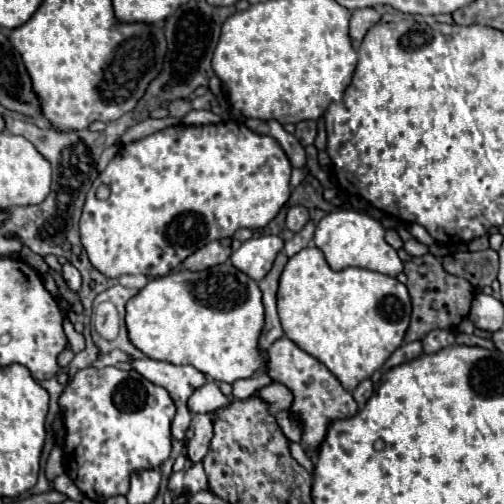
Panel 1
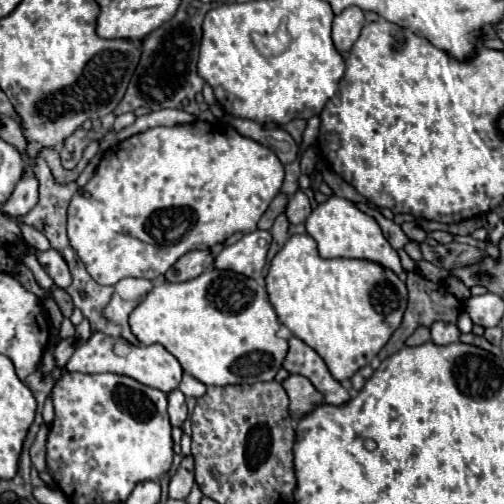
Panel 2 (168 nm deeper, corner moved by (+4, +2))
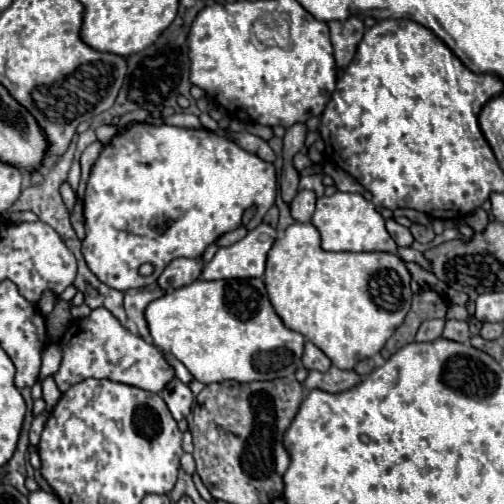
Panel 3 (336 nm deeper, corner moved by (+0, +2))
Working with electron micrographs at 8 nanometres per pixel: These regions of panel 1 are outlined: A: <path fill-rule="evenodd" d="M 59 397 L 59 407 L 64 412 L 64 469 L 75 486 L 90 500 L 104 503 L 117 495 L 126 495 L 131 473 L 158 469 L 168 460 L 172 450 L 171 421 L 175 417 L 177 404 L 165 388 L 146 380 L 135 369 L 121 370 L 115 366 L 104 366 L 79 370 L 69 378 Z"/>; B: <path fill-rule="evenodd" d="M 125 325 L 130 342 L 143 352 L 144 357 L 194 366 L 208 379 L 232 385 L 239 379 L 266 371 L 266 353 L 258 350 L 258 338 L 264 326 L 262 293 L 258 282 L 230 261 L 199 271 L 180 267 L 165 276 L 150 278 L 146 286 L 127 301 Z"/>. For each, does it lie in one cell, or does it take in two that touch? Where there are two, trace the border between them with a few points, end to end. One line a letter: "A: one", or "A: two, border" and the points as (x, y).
A: one
B: one

